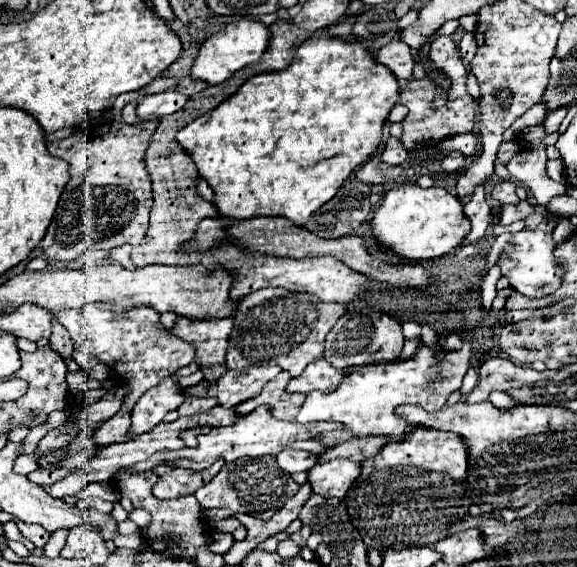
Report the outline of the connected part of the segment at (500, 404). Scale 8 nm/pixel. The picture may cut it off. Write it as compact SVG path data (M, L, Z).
M495 391L495 393L491 393L491 397L489 397L489 401L497 407L497 409L511 409L511 407L517 407L517 405L521 405L519 401L513 401L513 397L511 395L507 395L507 393L503 393L503 391Z

